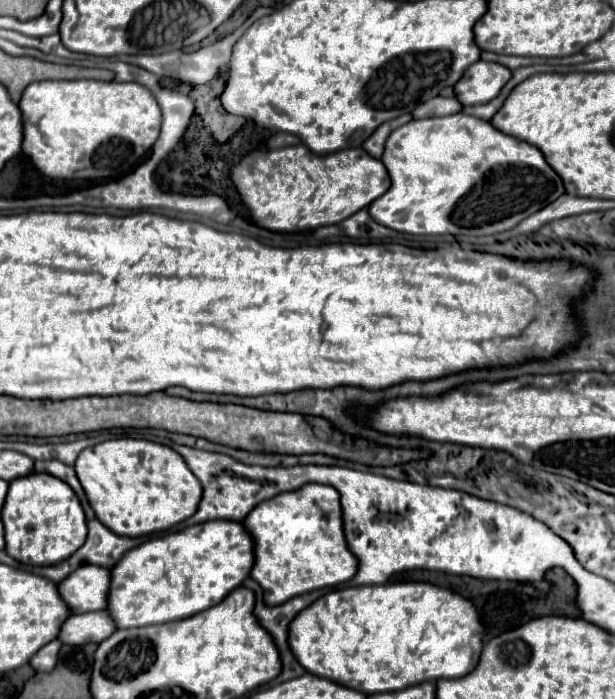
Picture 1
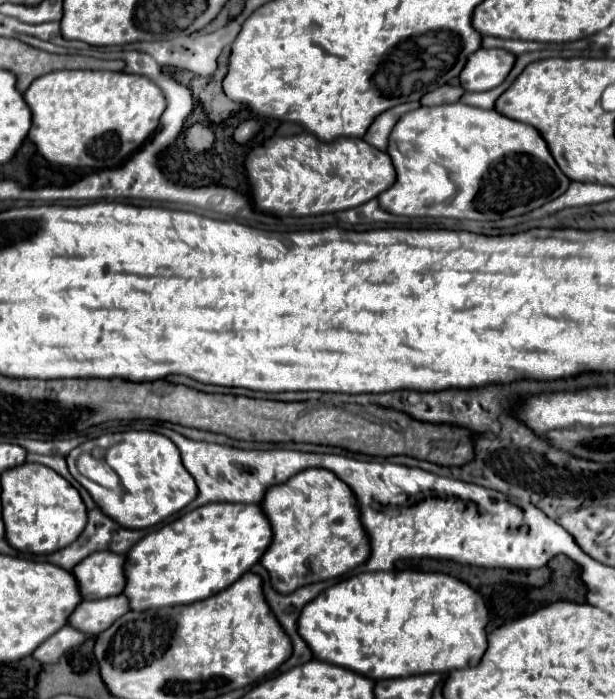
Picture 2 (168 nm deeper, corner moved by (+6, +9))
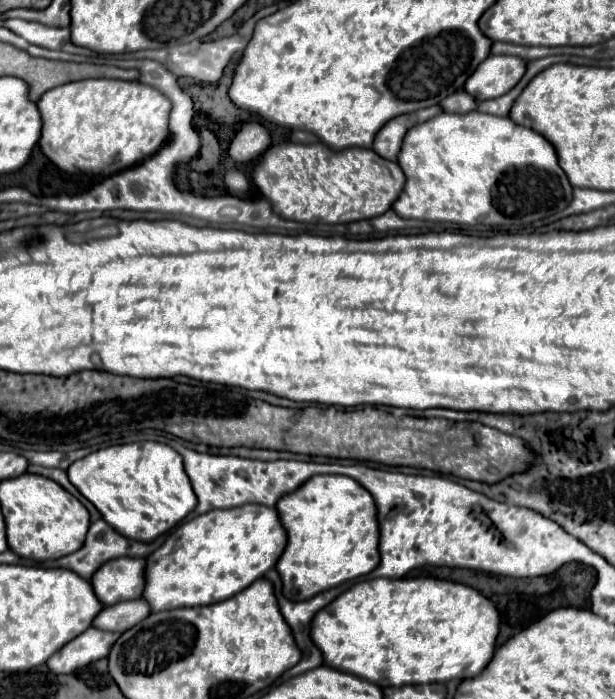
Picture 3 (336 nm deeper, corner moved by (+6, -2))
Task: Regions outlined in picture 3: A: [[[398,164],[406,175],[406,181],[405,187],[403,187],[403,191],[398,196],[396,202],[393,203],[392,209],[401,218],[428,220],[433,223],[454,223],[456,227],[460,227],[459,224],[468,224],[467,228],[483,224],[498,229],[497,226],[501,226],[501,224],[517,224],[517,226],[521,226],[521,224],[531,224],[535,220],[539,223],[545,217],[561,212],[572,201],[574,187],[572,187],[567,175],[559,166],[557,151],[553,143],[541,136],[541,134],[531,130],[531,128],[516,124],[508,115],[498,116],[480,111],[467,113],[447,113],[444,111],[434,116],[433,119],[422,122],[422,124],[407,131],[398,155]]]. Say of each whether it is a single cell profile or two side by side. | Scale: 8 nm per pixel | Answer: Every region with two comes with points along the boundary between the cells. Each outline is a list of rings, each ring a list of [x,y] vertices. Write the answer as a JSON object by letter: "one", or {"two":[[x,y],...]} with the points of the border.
{"A":"one"}

